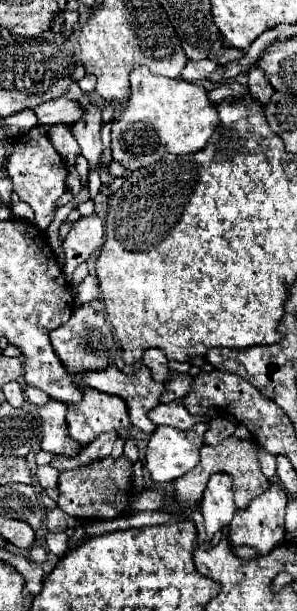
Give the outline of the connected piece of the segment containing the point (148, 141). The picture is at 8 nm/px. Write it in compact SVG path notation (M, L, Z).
M147 66L131 72L131 94L125 110L113 124L111 150L113 160L127 170L139 170L157 162L165 154L193 154L205 148L207 140L219 126L215 104L209 102L207 92L181 78L155 76Z

